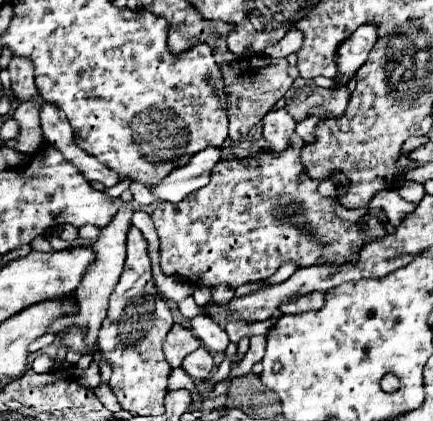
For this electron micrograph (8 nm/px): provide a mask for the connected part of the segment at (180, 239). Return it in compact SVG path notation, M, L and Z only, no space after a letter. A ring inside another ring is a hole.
M293 135L287 151L281 155L269 155L263 151L261 159L249 159L249 165L243 165L241 161L221 161L205 187L189 193L179 203L159 203L151 219L161 239L161 271L165 275L181 275L197 285L229 285L235 289L243 283L257 281L257 277L271 277L275 265L281 265L287 259L297 265L343 263L355 259L353 255L357 255L363 243L387 235L377 217L369 217L367 223L359 225L341 221L335 215L337 197L321 197L317 193L319 181L309 179L299 161L301 147L303 139Z

